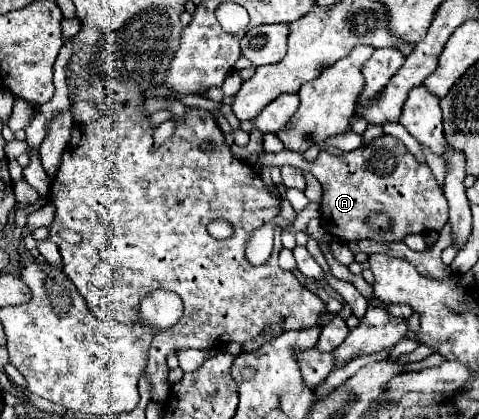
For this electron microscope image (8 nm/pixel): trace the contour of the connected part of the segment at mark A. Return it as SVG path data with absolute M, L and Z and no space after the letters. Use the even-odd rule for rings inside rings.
M381 135L369 145L363 145L351 153L333 155L321 151L315 161L307 161L301 153L285 149L275 155L261 153L259 163L263 167L293 165L317 177L323 185L321 225L341 241L403 241L403 237L409 233L441 231L447 223L447 201L443 191L435 183L431 169L417 163L405 149L405 145L391 135ZM373 213L387 215L391 221L389 227L373 229L367 221Z

